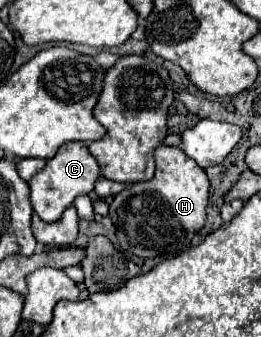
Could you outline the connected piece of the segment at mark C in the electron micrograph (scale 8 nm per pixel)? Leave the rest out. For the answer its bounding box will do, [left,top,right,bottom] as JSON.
[30,142,100,222]

